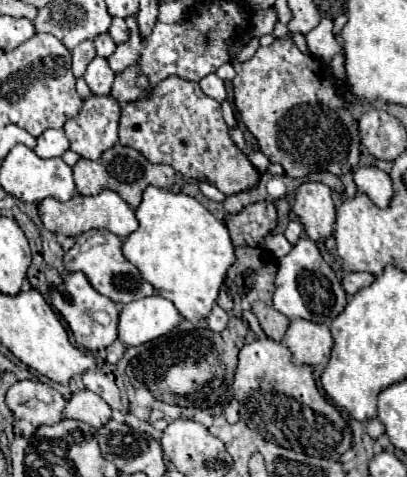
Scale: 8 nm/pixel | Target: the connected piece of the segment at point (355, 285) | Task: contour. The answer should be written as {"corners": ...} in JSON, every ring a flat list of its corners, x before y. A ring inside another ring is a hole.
{"corners":[[350,272,350,274,344,276,342,286,348,292,348,296,354,296,358,290,370,286,372,282,374,282,374,276,368,274,368,272]]}

